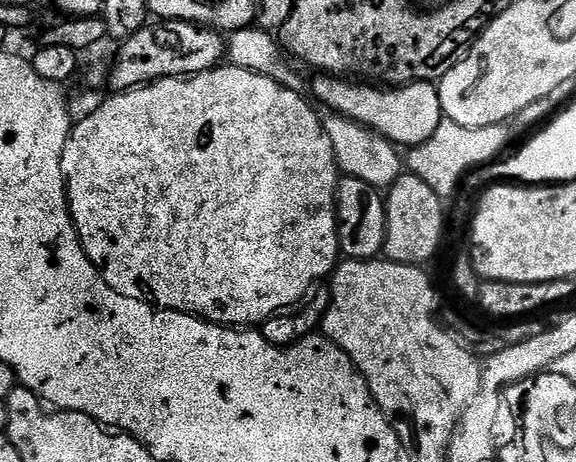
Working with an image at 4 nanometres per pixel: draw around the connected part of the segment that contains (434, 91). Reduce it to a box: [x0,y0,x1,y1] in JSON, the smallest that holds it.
[312,75,444,147]

